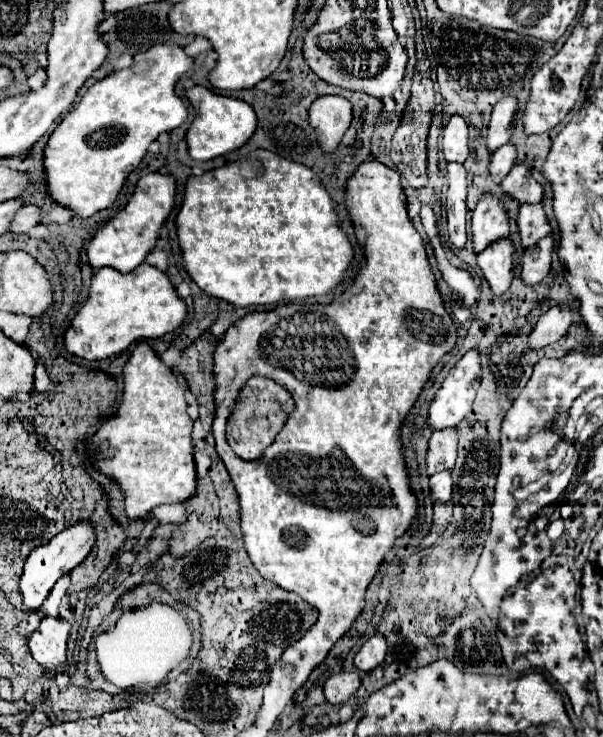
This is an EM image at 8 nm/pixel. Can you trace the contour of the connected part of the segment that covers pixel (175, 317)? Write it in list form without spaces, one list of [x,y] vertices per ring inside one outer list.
[[[143,262],[129,274],[101,268],[93,274],[89,298],[73,318],[71,328],[65,332],[65,346],[79,358],[103,360],[121,354],[139,340],[159,338],[177,330],[185,318],[187,304],[177,296],[169,276],[157,266]]]

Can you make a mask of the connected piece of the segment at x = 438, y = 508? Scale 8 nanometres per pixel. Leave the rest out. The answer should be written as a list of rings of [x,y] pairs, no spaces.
[[[439,502],[439,504],[435,504],[435,508],[433,508],[433,526],[431,526],[431,532],[429,532],[429,536],[419,544],[419,548],[431,546],[431,544],[445,532],[445,528],[447,528],[449,522],[451,522],[451,518],[453,518],[453,502]]]

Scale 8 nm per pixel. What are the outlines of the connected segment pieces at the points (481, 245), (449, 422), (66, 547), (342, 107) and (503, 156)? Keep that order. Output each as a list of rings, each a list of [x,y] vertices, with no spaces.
[[[483,192],[473,218],[471,218],[471,236],[475,252],[485,250],[491,242],[509,236],[509,214],[505,204],[495,198],[491,192]]]
[[[469,350],[443,380],[429,406],[429,424],[433,430],[457,426],[473,406],[481,384],[481,352]]]
[[[79,520],[71,526],[67,526],[65,530],[61,530],[55,538],[51,538],[47,544],[35,548],[27,562],[25,562],[25,570],[23,570],[23,576],[21,576],[21,596],[23,596],[23,602],[29,610],[39,610],[43,600],[47,598],[47,594],[51,592],[51,588],[55,586],[55,582],[59,580],[61,574],[73,570],[77,564],[83,562],[83,558],[89,554],[89,550],[93,548],[93,542],[97,542],[97,530],[95,530],[95,524],[89,522],[89,520]]]
[[[319,96],[309,108],[309,124],[315,128],[317,142],[325,152],[333,152],[339,146],[351,120],[353,120],[353,104],[343,96]]]
[[[505,144],[505,146],[497,148],[491,156],[493,180],[501,182],[507,176],[507,172],[511,170],[511,166],[515,164],[515,160],[517,160],[517,148],[513,144]]]

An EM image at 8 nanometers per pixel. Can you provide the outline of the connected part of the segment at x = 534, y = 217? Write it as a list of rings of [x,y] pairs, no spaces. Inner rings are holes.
[[[537,202],[533,206],[521,206],[517,224],[519,224],[521,242],[525,248],[535,246],[541,238],[545,238],[553,232],[549,218],[545,214],[545,208],[543,208],[543,202]]]

